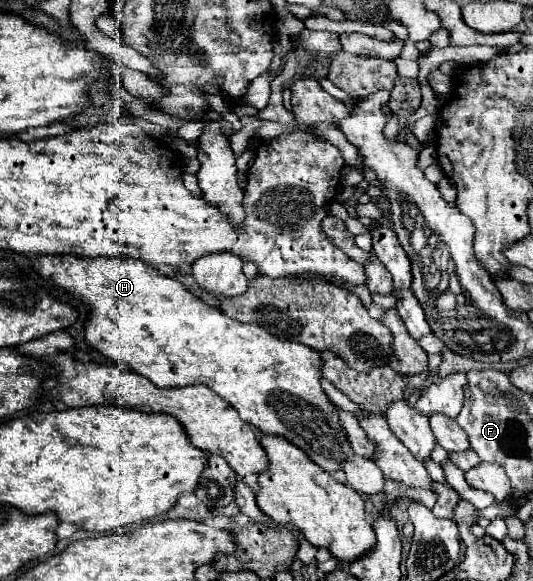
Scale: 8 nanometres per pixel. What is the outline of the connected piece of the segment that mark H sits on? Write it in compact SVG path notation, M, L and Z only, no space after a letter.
M34 257L34 267L44 279L90 305L92 311L86 321L86 339L94 349L130 365L132 371L148 377L154 385L162 389L194 383L208 385L254 429L288 439L328 473L340 471L354 453L348 435L340 425L338 409L322 389L324 361L316 349L294 341L280 341L260 325L234 321L216 307L194 297L180 281L162 275L150 265L142 265L142 261L122 261L118 257L96 257L94 261L78 257Z

